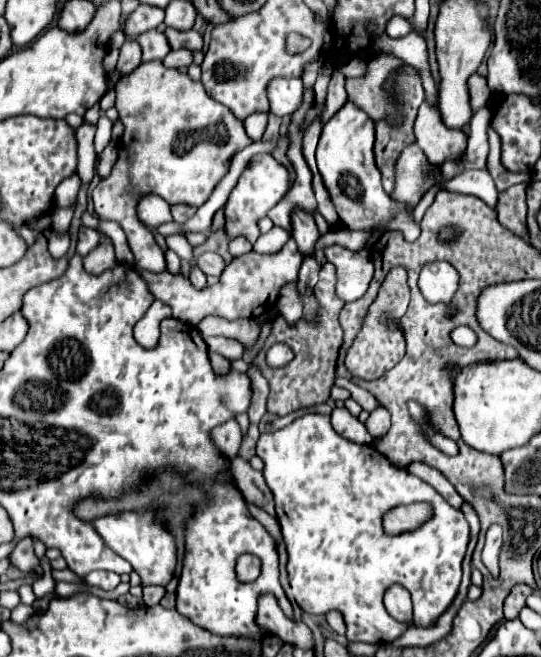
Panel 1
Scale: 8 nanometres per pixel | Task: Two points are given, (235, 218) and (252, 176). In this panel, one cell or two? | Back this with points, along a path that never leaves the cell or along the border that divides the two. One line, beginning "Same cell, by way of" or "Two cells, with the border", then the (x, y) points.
Same cell, by way of (232, 214), (245, 185)

